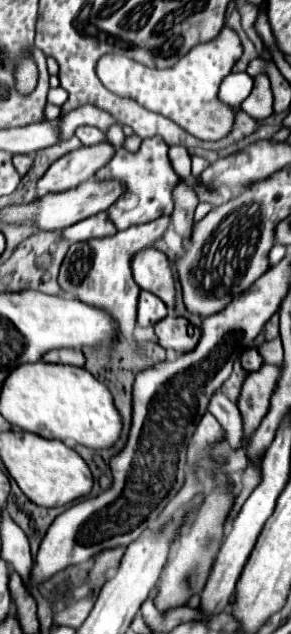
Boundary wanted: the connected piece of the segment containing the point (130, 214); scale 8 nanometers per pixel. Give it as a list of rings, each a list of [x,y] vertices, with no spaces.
[[[159,136],[143,140],[139,152],[135,154],[119,148],[113,154],[113,158],[95,174],[95,180],[101,180],[101,182],[115,180],[125,188],[123,196],[107,210],[109,220],[115,224],[117,230],[125,230],[133,224],[153,222],[159,216],[173,212],[173,188],[179,184],[179,176],[171,166],[169,146]]]

